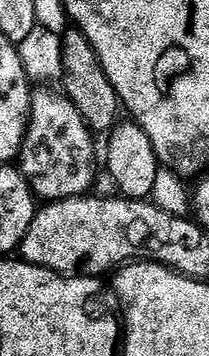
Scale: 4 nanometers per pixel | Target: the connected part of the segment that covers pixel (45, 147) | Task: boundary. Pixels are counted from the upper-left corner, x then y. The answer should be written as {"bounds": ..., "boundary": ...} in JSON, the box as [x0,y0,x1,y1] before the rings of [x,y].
{"bounds":[18,90,96,202],"boundary":[[[35,90],[31,93],[31,114],[23,149],[19,152],[18,167],[31,181],[31,189],[40,201],[54,202],[86,196],[96,187],[96,137],[68,96],[59,90],[49,91],[53,90]]]}

